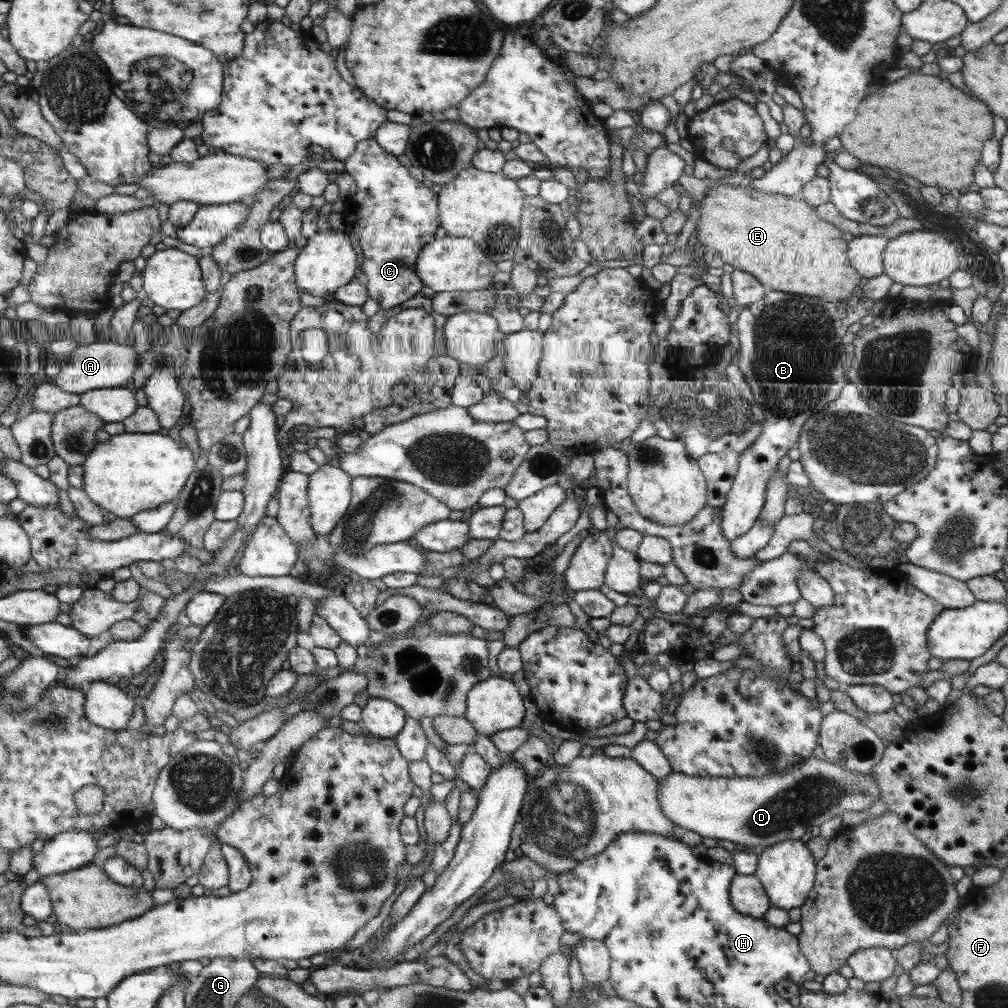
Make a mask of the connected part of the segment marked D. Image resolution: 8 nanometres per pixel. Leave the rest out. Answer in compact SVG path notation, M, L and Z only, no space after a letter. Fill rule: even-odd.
M814 757L785 773L763 777L697 777L671 772L659 782L657 791L662 812L681 831L691 830L701 837L727 840L746 848L797 840L811 826L845 811L863 810L879 799L871 772L857 775Z

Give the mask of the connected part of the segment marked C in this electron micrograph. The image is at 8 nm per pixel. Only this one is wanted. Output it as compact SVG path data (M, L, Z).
M363 140L342 164L344 172L351 176L357 187L353 196L349 198L353 209L348 210L347 213L350 228L363 254L360 269L367 280L367 293L370 294L371 300L377 302L383 310L405 306L423 287L423 282L415 268L418 255L433 238L433 232L439 226L437 222L438 196L435 196L429 188L425 188L421 182L409 178L407 168L403 168L395 160L395 156L383 150L375 140Z

